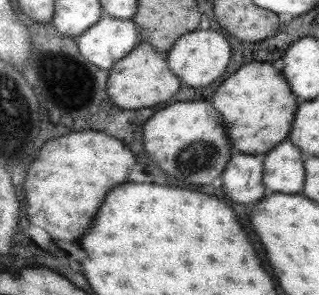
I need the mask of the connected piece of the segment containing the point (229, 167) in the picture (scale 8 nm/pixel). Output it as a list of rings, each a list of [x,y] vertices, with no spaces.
[[[233,153],[220,175],[223,193],[237,203],[259,201],[265,193],[262,160],[254,154]]]

